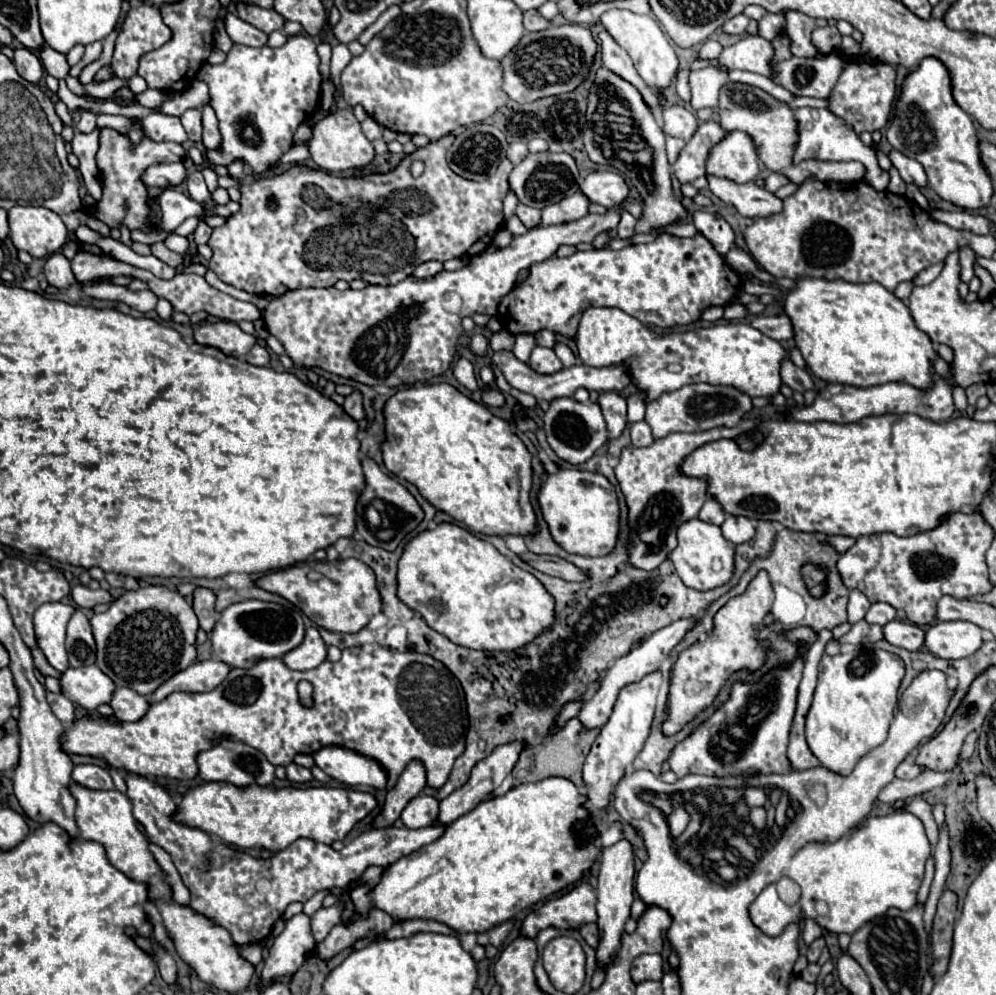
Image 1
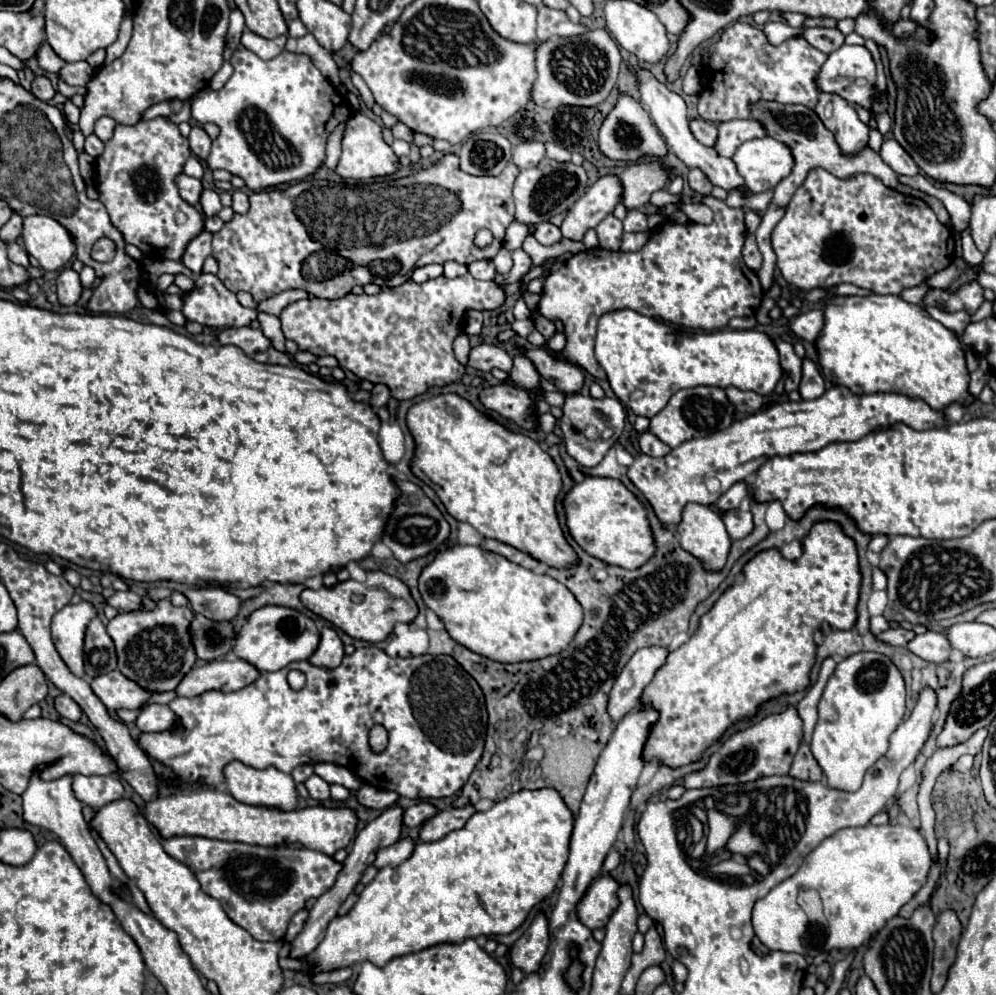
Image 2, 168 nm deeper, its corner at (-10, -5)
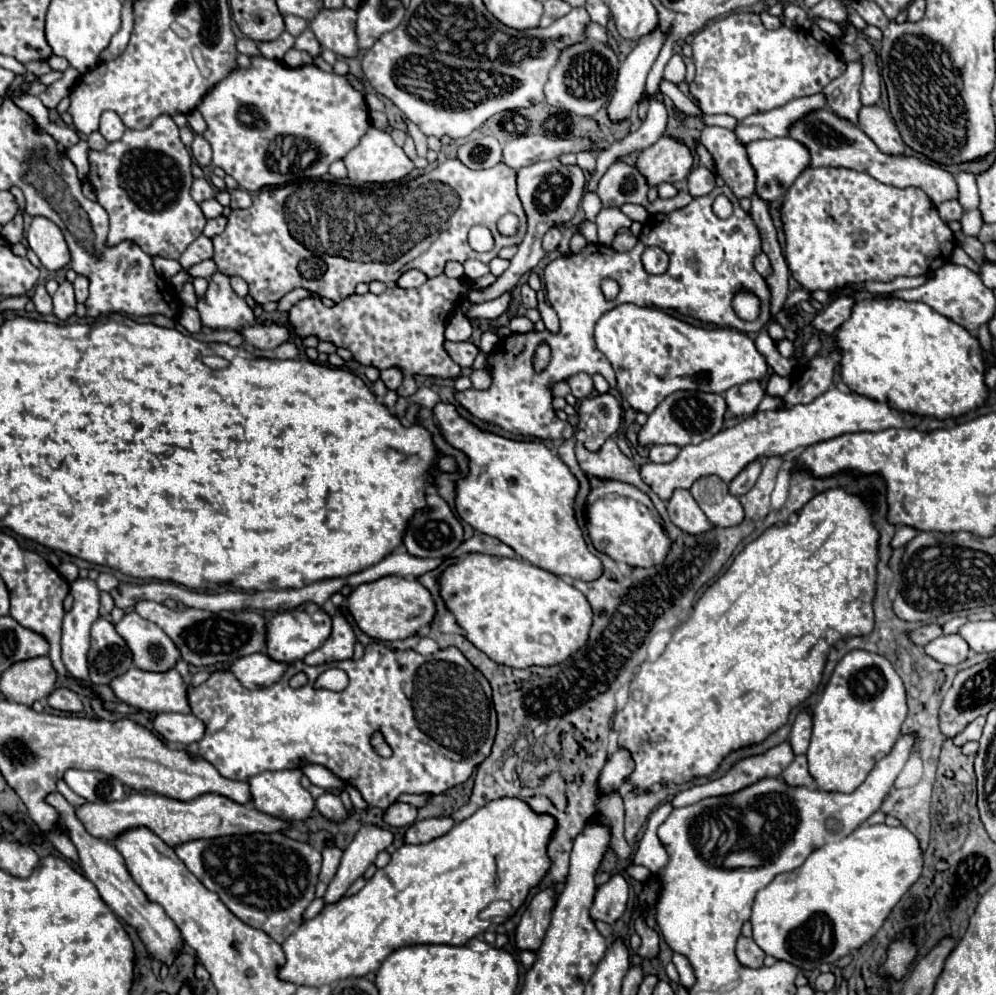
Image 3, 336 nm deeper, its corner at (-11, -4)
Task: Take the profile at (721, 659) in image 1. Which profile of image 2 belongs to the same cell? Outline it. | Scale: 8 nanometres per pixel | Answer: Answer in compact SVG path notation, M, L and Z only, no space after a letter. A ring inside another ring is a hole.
M825 520L811 526L809 534L801 540L801 548L803 554L797 560L787 560L777 548L755 554L743 566L745 580L733 584L717 598L711 610L699 618L697 632L681 648L673 650L667 662L655 672L639 700L641 706L659 712L659 720L651 726L643 748L643 762L669 764L669 768L699 762L703 752L719 742L731 724L753 718L763 702L781 694L795 694L811 684L809 674L817 654L815 632L821 630L823 622L839 630L853 628L861 590L855 540L837 522Z

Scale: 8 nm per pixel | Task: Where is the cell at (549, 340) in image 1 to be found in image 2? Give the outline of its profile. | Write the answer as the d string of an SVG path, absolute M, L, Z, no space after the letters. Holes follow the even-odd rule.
M531 310L531 318L535 322L535 328L549 340L555 334L555 324L551 320L547 320L545 316L541 316L537 310Z

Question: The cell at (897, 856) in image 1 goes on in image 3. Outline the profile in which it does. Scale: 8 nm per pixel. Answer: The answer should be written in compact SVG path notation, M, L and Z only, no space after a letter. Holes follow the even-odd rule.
M864 823L842 841L818 847L810 853L802 867L774 877L770 885L756 893L750 919L754 929L752 937L766 955L790 961L804 971L816 969L824 961L830 965L872 939L896 903L922 875L922 863L920 843L906 827Z

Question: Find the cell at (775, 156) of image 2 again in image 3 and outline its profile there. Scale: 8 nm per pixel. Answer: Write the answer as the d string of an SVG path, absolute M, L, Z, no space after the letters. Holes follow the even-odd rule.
M790 137L752 141L752 143L746 145L746 153L748 153L750 165L756 173L756 193L764 201L780 199L790 189L794 179L810 163L810 155L806 155L806 147L802 147L802 143L794 143L794 139L790 139Z

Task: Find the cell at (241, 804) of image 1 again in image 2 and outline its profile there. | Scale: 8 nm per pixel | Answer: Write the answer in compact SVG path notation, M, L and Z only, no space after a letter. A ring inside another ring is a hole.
M201 786L191 792L171 794L167 798L153 798L141 808L141 814L151 826L155 826L161 838L205 836L215 840L231 840L259 846L283 846L299 842L305 848L319 850L327 856L333 856L337 850L347 848L355 836L357 826L357 816L349 808L313 806L303 810L281 812L275 808L241 804L229 792L219 792L209 786Z

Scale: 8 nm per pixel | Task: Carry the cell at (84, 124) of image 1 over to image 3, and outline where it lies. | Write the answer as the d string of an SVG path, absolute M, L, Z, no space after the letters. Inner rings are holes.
M104 111L100 117L100 129L98 131L102 133L102 137L106 141L118 141L122 137L122 133L126 131L126 127L114 111Z

